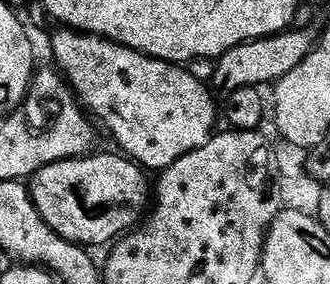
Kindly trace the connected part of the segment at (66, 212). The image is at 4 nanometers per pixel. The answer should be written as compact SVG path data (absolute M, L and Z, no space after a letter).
M123 154L95 155L53 162L29 180L31 197L41 218L61 238L84 246L118 241L144 219L153 200L149 180L147 184L148 173L134 160Z

